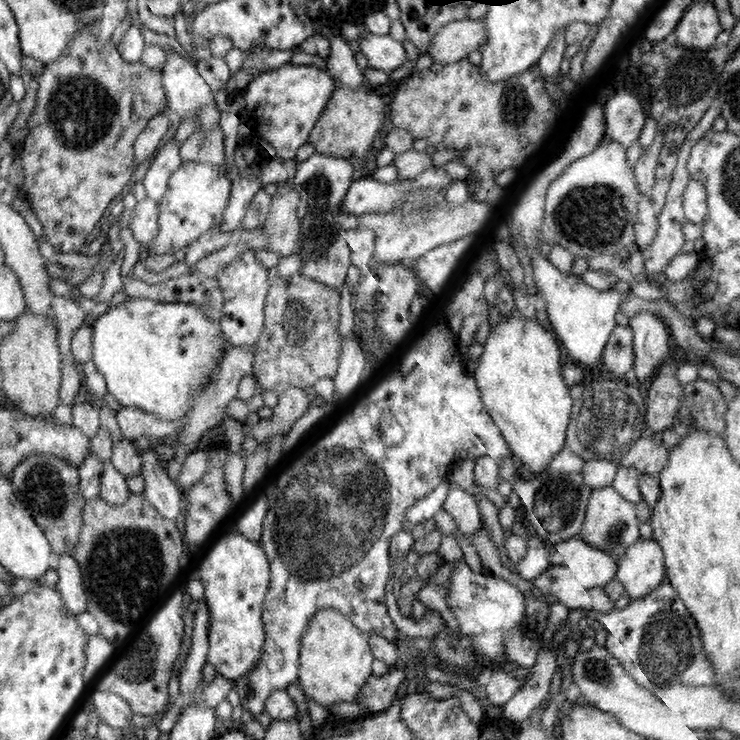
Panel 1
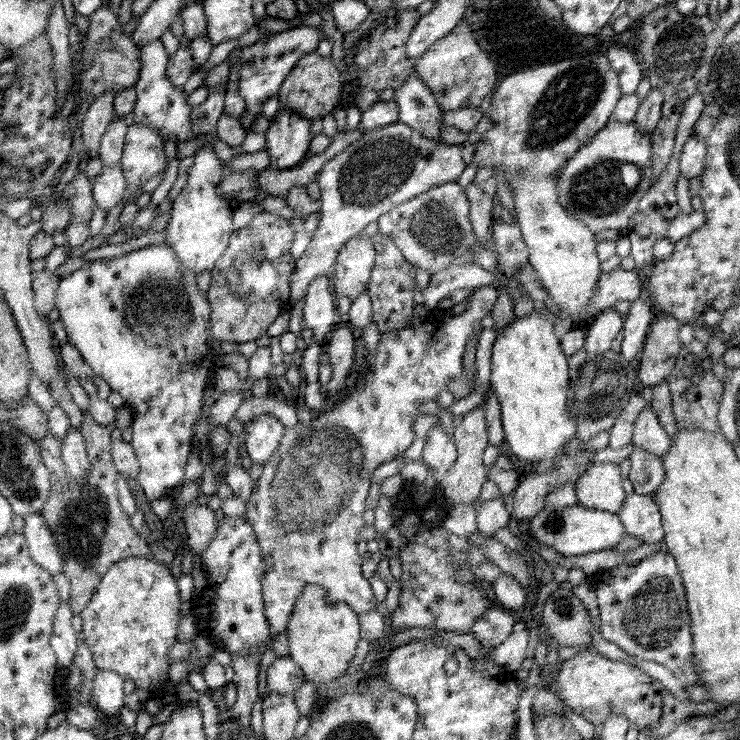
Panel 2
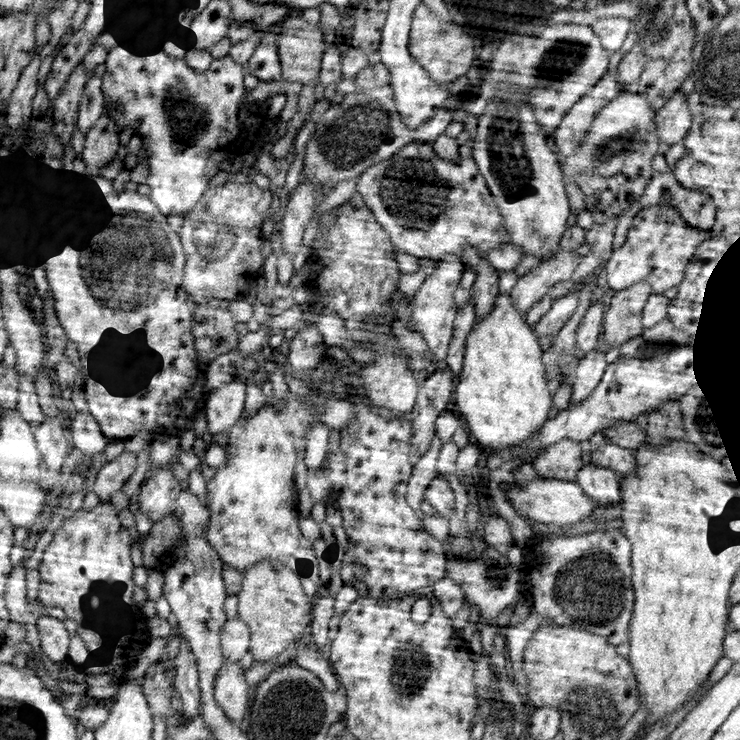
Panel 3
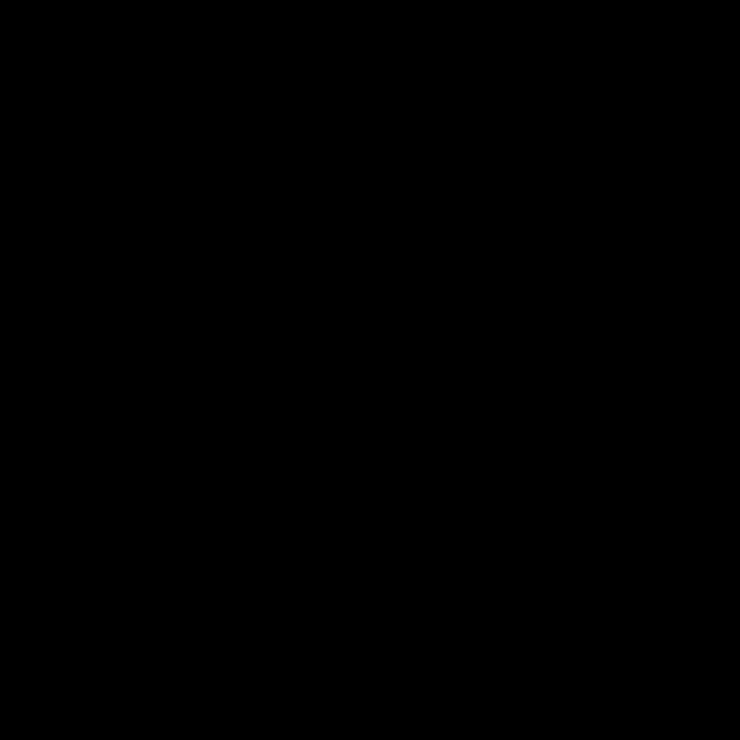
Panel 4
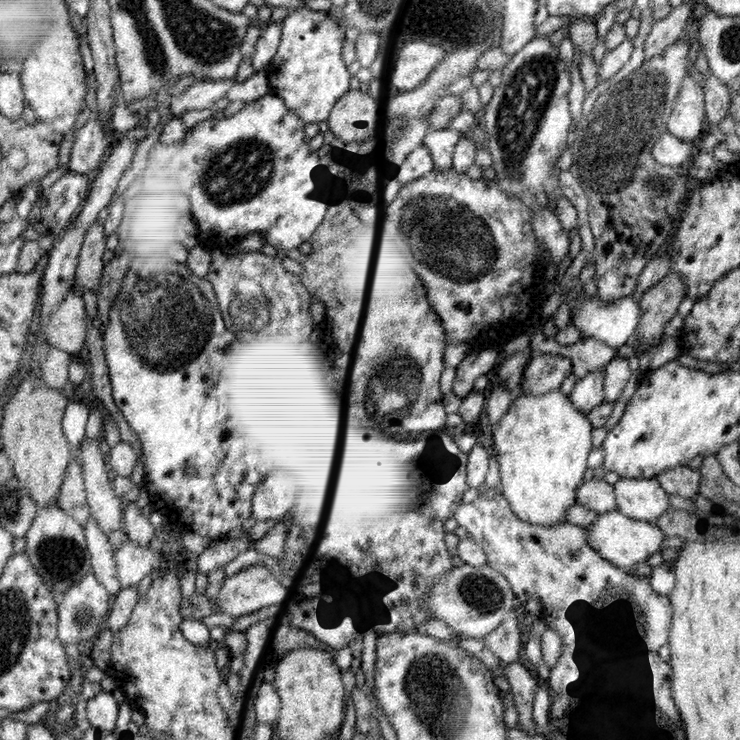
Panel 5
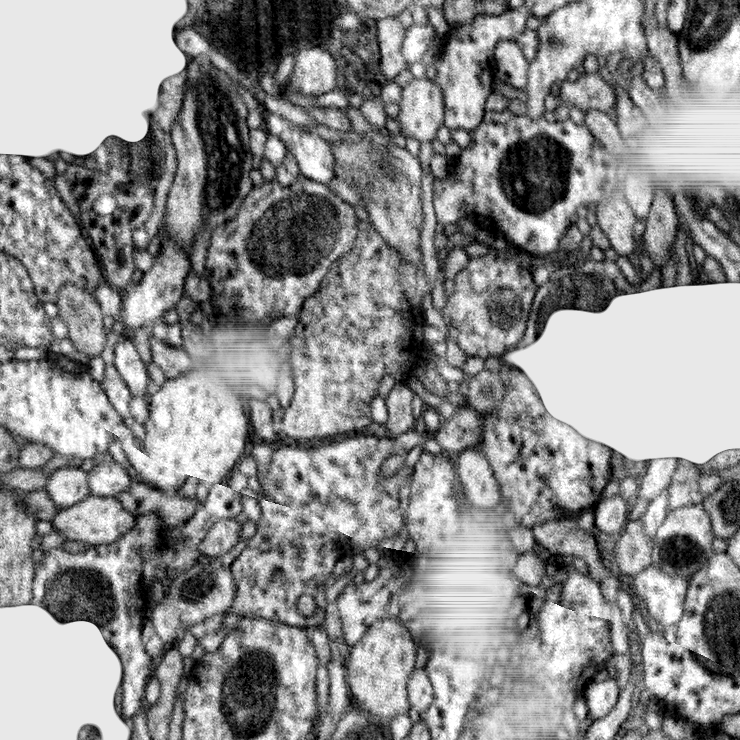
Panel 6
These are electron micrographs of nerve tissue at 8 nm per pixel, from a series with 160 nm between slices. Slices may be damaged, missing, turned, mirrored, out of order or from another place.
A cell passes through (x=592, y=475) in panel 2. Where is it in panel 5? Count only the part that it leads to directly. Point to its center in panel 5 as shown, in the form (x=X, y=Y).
(x=594, y=494)

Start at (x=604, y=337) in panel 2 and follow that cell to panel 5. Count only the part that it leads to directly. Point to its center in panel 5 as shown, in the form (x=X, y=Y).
(x=545, y=374)

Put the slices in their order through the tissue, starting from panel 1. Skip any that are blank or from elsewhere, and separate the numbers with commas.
1, 2, 3, 6, 5

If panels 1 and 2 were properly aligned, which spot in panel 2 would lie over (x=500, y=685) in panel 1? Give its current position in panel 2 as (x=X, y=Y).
(x=488, y=635)

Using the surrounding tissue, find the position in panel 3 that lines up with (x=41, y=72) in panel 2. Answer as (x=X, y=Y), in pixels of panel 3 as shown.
(x=24, y=13)

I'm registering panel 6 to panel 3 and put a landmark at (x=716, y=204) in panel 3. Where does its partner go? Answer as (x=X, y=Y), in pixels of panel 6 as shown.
(x=3, y=216)

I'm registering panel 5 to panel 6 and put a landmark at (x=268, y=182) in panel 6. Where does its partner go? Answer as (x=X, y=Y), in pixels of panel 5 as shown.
(x=467, y=179)

